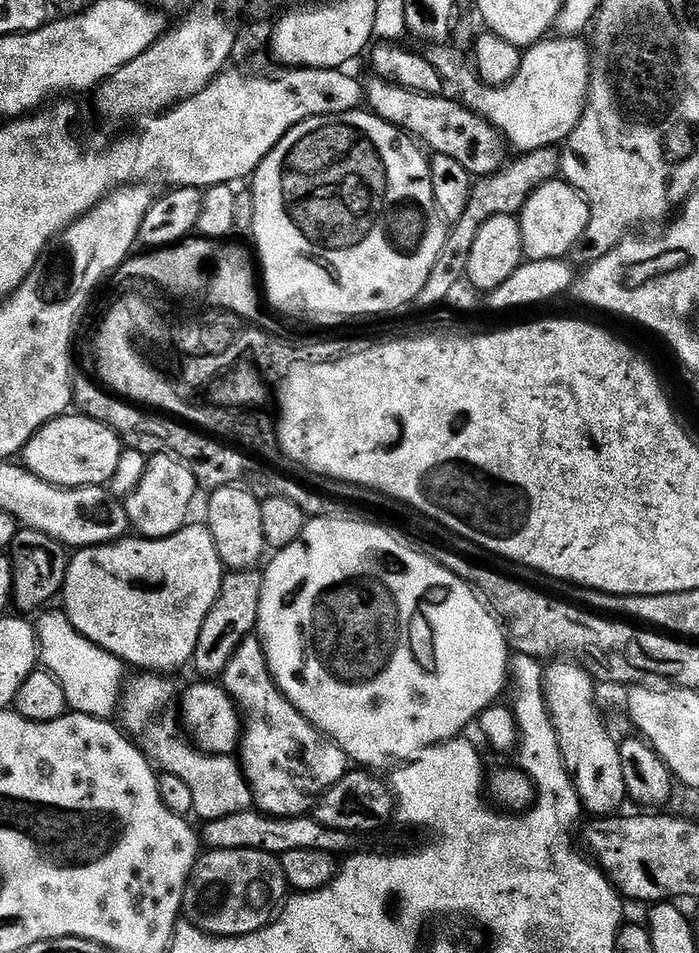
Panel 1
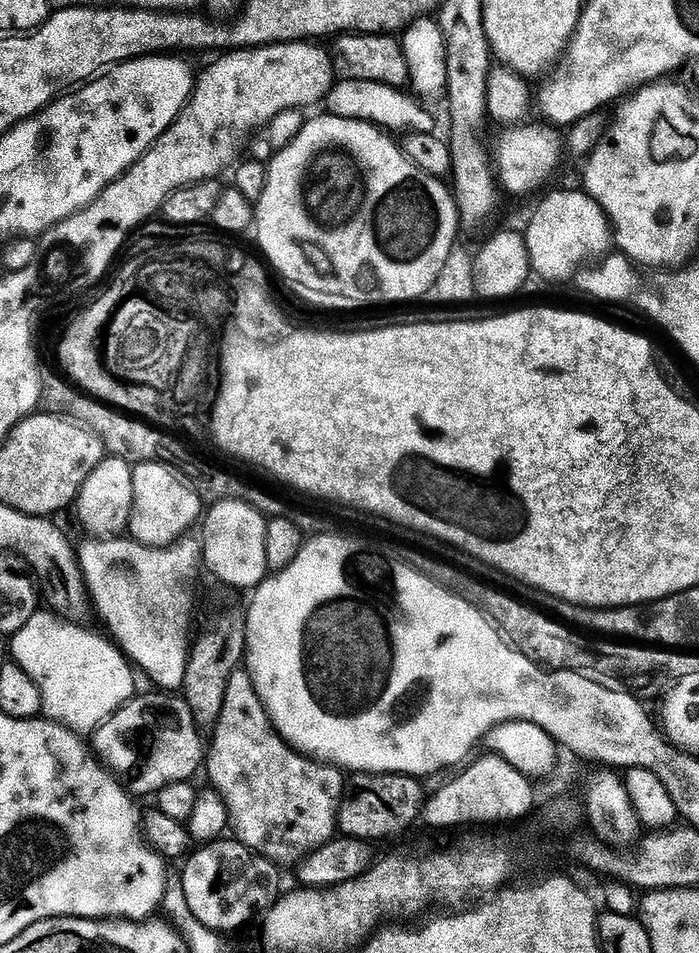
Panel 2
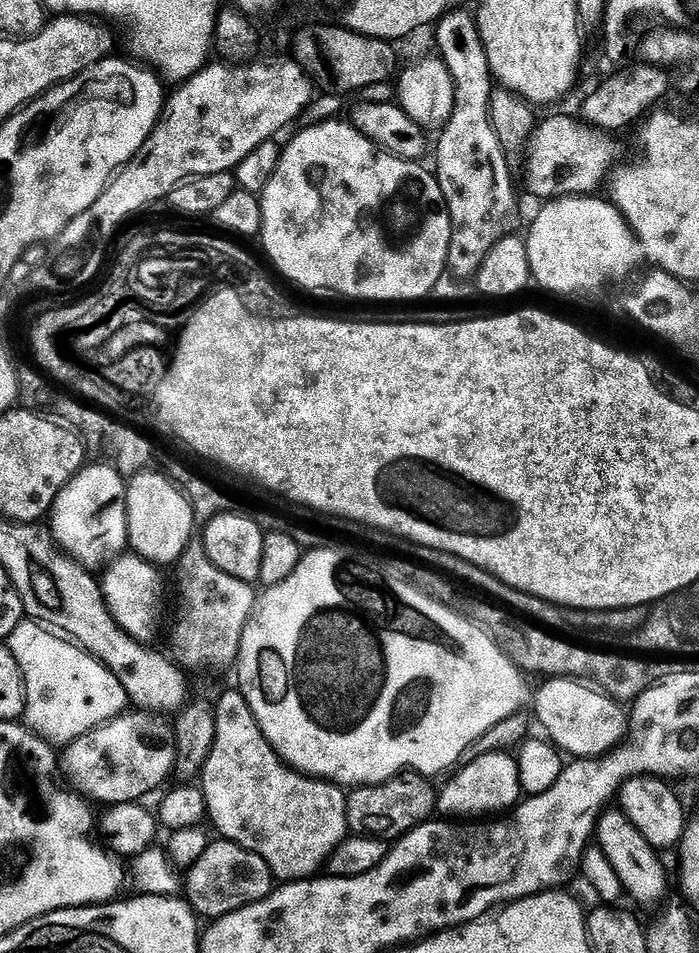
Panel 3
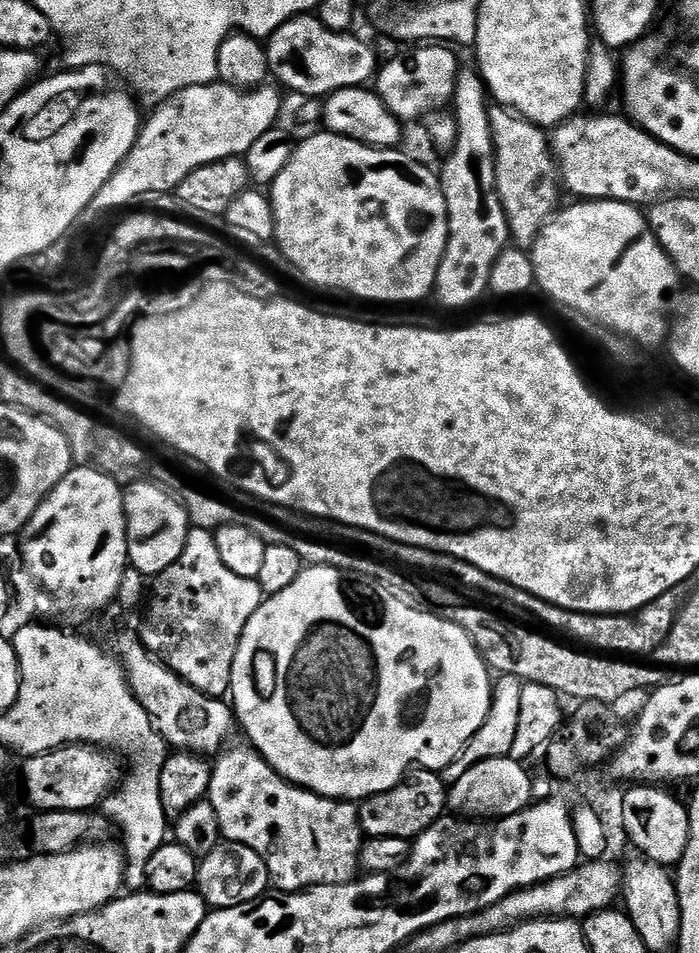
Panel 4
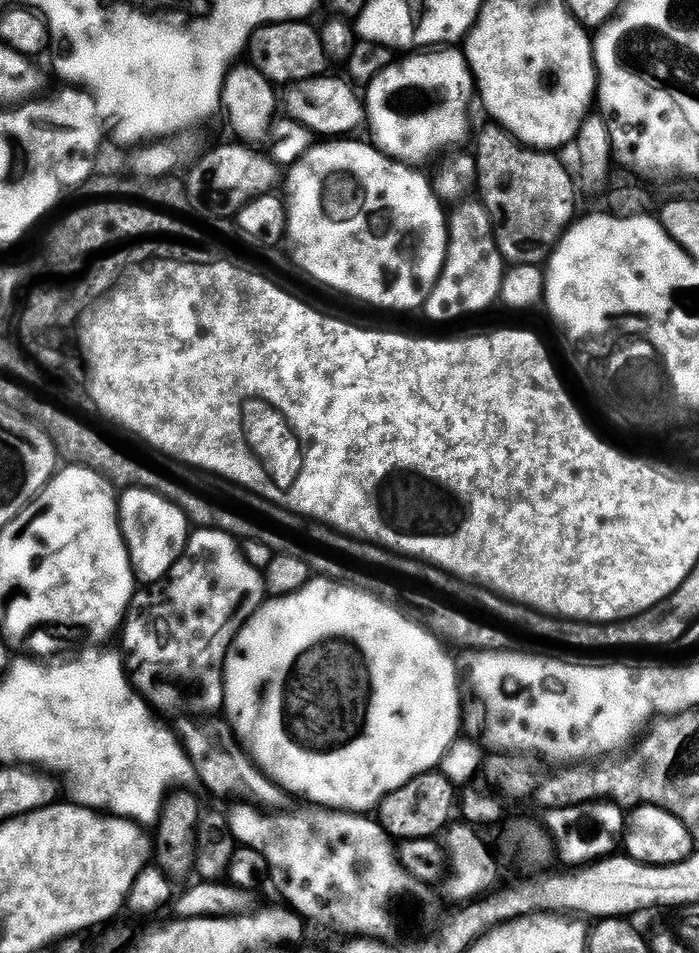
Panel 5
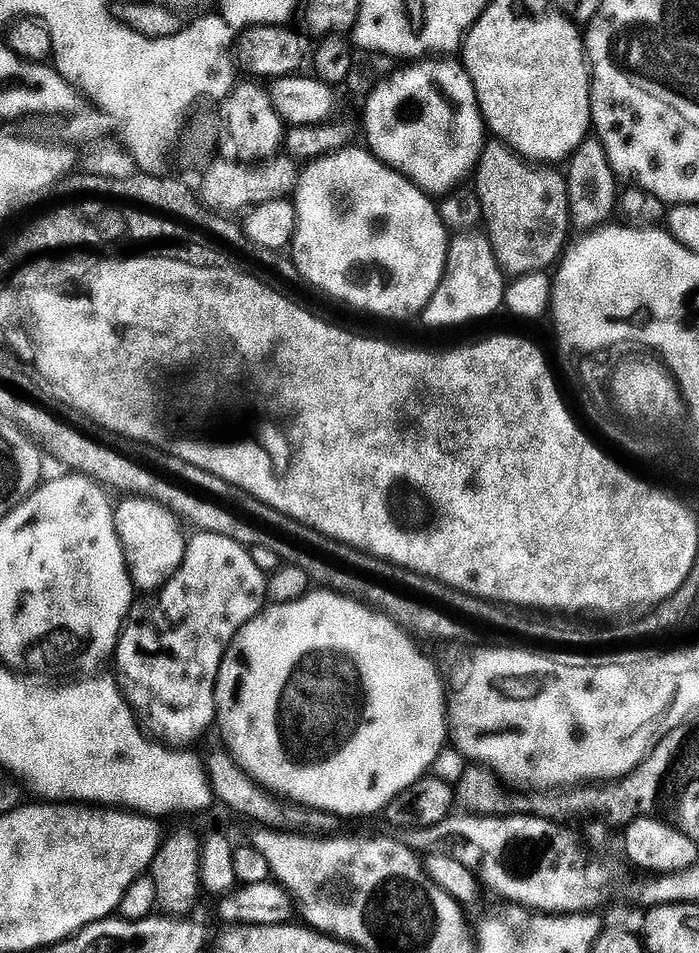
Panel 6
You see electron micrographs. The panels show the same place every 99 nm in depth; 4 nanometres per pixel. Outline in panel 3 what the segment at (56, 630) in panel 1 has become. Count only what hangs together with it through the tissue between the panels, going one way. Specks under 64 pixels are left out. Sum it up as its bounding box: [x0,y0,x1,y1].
[6,618,130,746]

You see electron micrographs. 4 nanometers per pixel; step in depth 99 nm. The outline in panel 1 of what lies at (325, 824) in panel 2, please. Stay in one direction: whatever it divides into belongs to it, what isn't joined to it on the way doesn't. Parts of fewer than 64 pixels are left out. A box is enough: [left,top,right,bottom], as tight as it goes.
[222,635,350,817]

